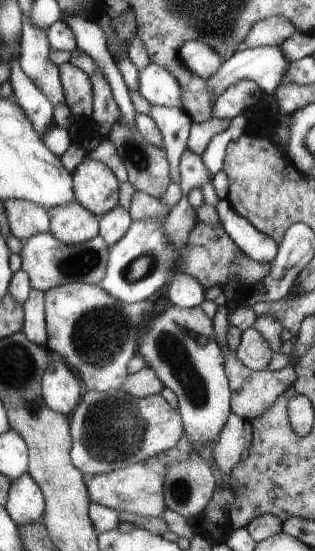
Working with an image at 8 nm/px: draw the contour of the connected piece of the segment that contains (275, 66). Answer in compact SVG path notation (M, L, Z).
M279 45L238 50L222 64L212 79L206 81L212 97L220 97L230 85L250 79L255 81L265 94L274 95L278 83L290 67Z

